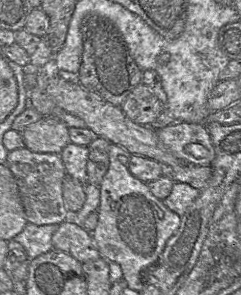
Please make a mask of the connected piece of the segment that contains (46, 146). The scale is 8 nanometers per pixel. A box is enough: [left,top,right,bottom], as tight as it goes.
[21,116,70,154]

